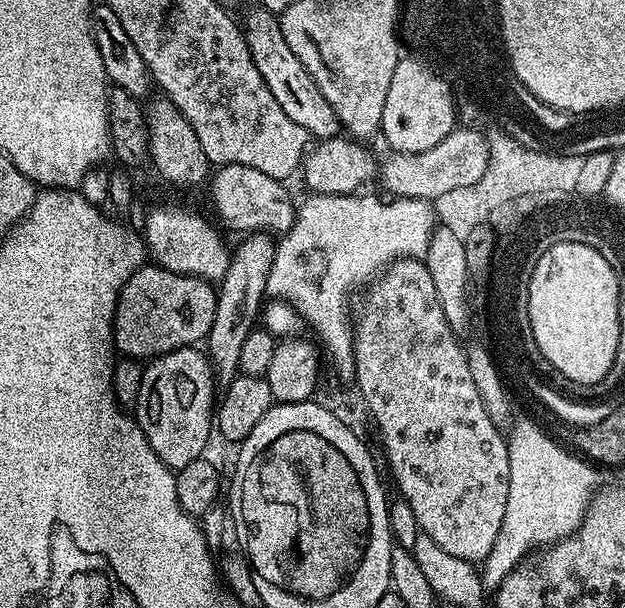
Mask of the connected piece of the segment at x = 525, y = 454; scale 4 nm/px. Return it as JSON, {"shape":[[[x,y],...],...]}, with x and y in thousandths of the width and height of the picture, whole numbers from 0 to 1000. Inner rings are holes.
{"shape":[[[827,688],[814,707],[816,781],[810,842],[790,900],[768,933],[779,967],[798,967],[810,946],[819,942],[851,903],[875,900],[914,883],[934,859],[939,837],[958,806],[958,773],[878,719],[859,694],[856,697],[848,689]]]}

